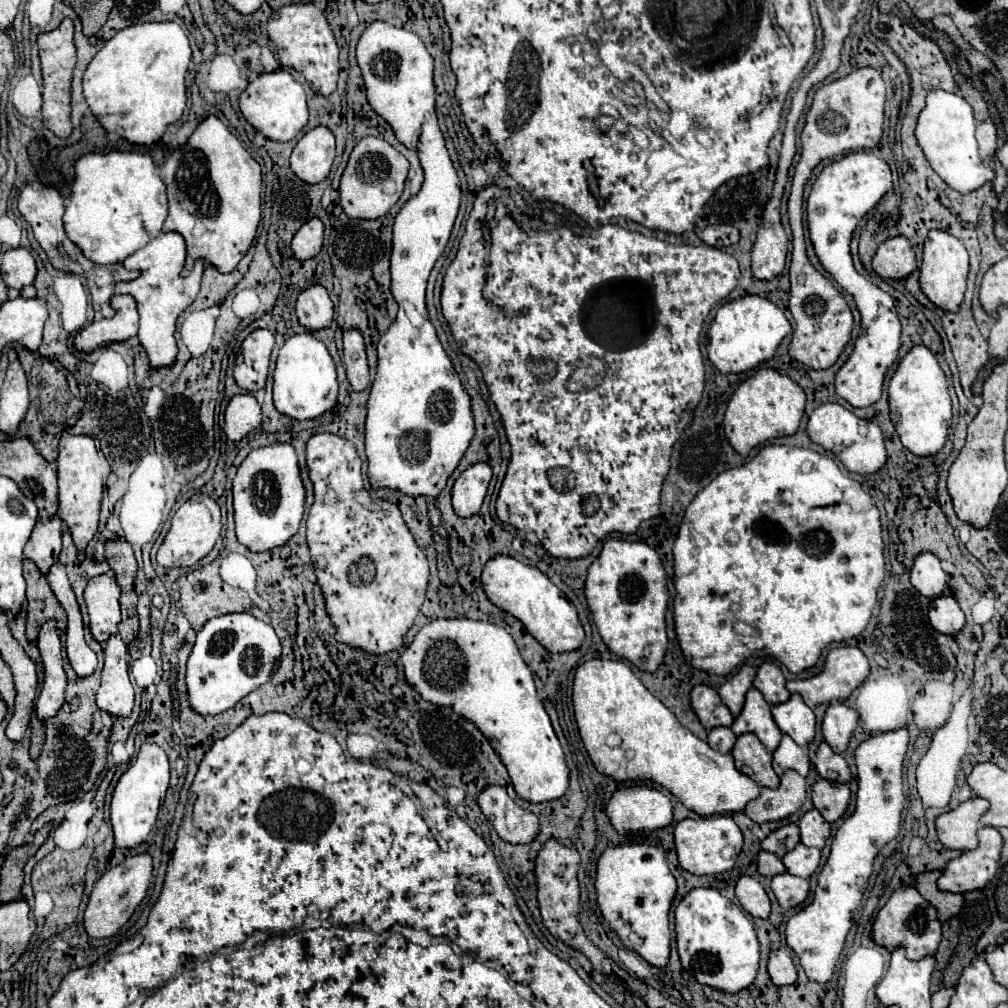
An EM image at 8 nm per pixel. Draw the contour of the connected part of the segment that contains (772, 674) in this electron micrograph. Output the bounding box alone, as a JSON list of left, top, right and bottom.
[753,662,789,706]

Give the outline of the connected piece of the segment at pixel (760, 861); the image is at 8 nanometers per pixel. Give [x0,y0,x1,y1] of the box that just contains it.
[757,850,785,876]

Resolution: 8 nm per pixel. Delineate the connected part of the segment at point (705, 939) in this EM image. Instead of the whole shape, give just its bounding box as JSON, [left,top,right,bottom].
[675,888,759,992]

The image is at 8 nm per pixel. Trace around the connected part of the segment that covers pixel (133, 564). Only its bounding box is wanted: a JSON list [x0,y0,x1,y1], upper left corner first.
[105,538,137,588]

